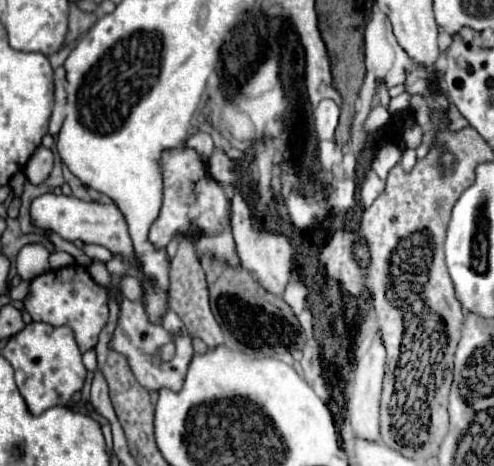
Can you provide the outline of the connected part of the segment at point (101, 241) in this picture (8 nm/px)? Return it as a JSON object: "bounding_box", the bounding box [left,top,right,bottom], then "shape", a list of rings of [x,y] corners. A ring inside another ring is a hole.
{"bounding_box":[31,193,135,259],"shape":[[[45,193],[41,197],[37,197],[31,203],[31,217],[33,223],[45,231],[51,229],[53,233],[57,233],[59,237],[63,237],[65,241],[75,241],[81,239],[83,243],[95,243],[95,245],[103,245],[107,247],[113,255],[123,255],[127,259],[135,257],[133,251],[133,243],[127,231],[127,223],[119,211],[119,207],[115,203],[93,203],[93,201],[83,201],[77,197],[65,197],[65,195],[53,195],[53,193]]]}

